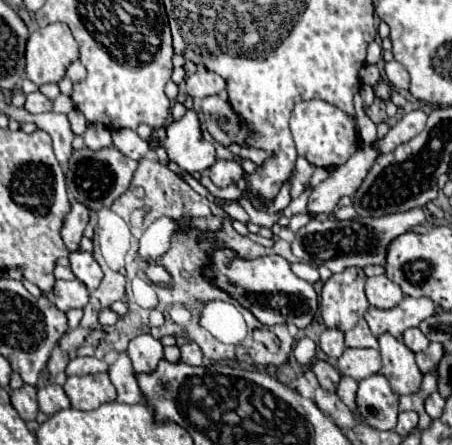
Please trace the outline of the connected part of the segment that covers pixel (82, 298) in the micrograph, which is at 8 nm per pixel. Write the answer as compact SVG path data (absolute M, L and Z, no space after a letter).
M78 279L74 281L56 281L54 285L54 305L60 311L68 311L74 307L84 307L88 303L88 291L86 285Z

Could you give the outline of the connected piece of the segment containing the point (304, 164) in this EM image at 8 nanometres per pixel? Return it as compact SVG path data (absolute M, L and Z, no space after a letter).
M297 157L295 165L296 175L294 175L292 183L290 183L290 193L292 193L292 197L298 197L298 195L304 191L304 187L306 187L306 183L308 183L308 179L312 177L314 169L316 169L316 167L314 167L312 163L308 163L304 157Z

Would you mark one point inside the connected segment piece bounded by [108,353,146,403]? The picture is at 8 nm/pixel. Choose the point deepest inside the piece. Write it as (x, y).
(121, 374)

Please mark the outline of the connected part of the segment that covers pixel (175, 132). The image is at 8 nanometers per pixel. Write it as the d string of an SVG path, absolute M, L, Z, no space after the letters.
M188 109L182 119L166 127L164 149L168 157L184 171L206 171L216 161L214 143L206 141L200 131L200 121L194 109Z

